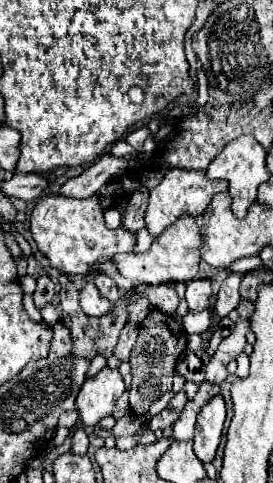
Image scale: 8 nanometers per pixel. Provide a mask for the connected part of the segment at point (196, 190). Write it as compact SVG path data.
M168 170L164 180L154 190L150 190L150 204L148 204L148 210L146 210L146 228L148 228L150 236L156 238L158 234L162 234L162 230L166 230L180 216L192 216L192 218L204 216L212 198L218 192L226 192L226 190L228 190L228 184L224 180L212 182L212 180L206 178L204 172L198 172L198 170Z

